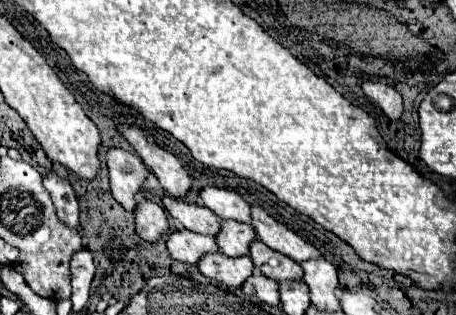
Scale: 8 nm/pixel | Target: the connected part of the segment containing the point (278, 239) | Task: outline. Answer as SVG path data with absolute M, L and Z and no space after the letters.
M259 206L251 208L251 226L263 244L267 244L269 248L293 258L295 262L303 262L303 260L311 260L311 258L321 256L313 244L301 240L295 232L291 232L289 228L285 228L277 220L273 220Z

